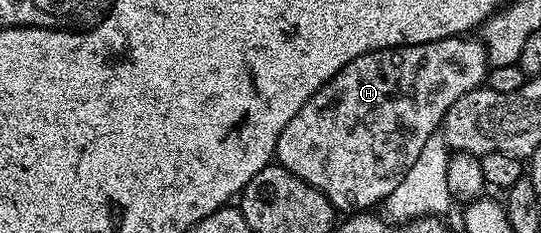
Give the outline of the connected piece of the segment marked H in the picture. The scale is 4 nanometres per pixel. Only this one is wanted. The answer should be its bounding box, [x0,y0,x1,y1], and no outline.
[277,36,487,214]

